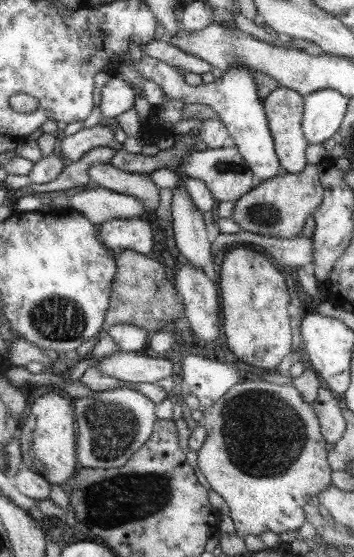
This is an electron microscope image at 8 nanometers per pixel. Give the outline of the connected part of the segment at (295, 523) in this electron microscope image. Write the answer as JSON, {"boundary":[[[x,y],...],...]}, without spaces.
{"boundary":[[[250,378],[234,384],[210,408],[202,410],[203,415],[200,424],[206,429],[206,439],[196,452],[196,467],[206,485],[226,502],[226,506],[229,508],[229,517],[233,522],[234,533],[238,534],[242,539],[246,534],[259,536],[266,530],[276,534],[290,532],[290,530],[293,532],[300,531],[302,524],[306,520],[303,507],[307,502],[313,501],[319,492],[322,492],[326,486],[331,484],[331,467],[326,464],[327,458],[324,458],[324,438],[322,430],[318,430],[319,420],[316,420],[315,409],[310,408],[310,404],[307,401],[302,402],[300,397],[299,392],[289,383],[284,386],[276,386],[274,383],[268,383],[258,378]]]}

